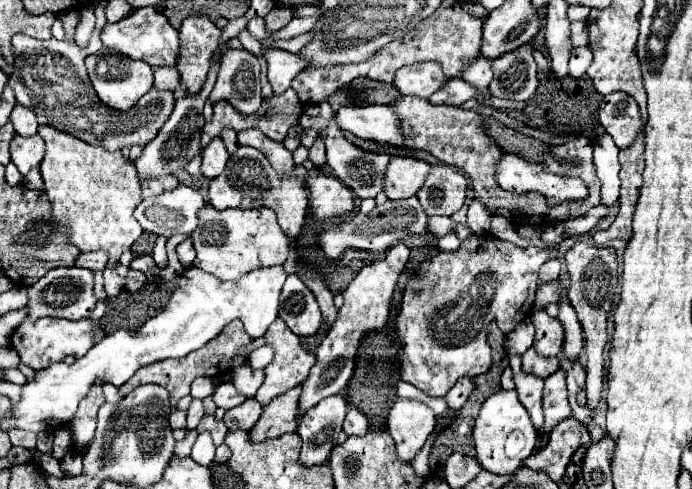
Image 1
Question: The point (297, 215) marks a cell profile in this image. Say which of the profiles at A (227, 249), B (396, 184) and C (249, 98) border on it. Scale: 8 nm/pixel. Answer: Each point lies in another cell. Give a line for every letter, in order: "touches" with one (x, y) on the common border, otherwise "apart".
A: touches (254, 208)
B: apart
C: apart

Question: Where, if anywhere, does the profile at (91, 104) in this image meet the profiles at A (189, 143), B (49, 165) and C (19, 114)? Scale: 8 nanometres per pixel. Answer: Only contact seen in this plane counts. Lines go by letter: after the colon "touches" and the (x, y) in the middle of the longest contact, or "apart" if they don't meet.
A: touches (163, 124)
B: touches (79, 138)
C: touches (31, 110)

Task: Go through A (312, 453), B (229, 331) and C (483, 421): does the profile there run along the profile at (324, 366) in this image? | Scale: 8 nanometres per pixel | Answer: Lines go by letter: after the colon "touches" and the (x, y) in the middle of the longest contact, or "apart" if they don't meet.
A: touches (321, 400)
B: apart
C: apart

